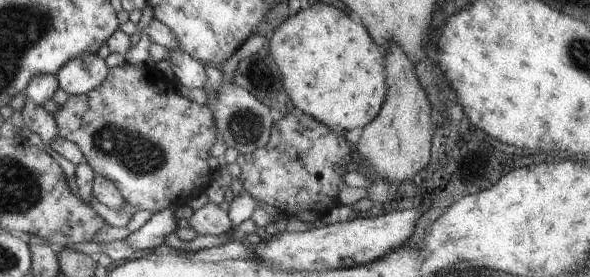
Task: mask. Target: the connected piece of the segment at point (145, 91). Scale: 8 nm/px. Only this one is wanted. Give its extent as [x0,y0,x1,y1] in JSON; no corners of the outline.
[53,63,217,215]

